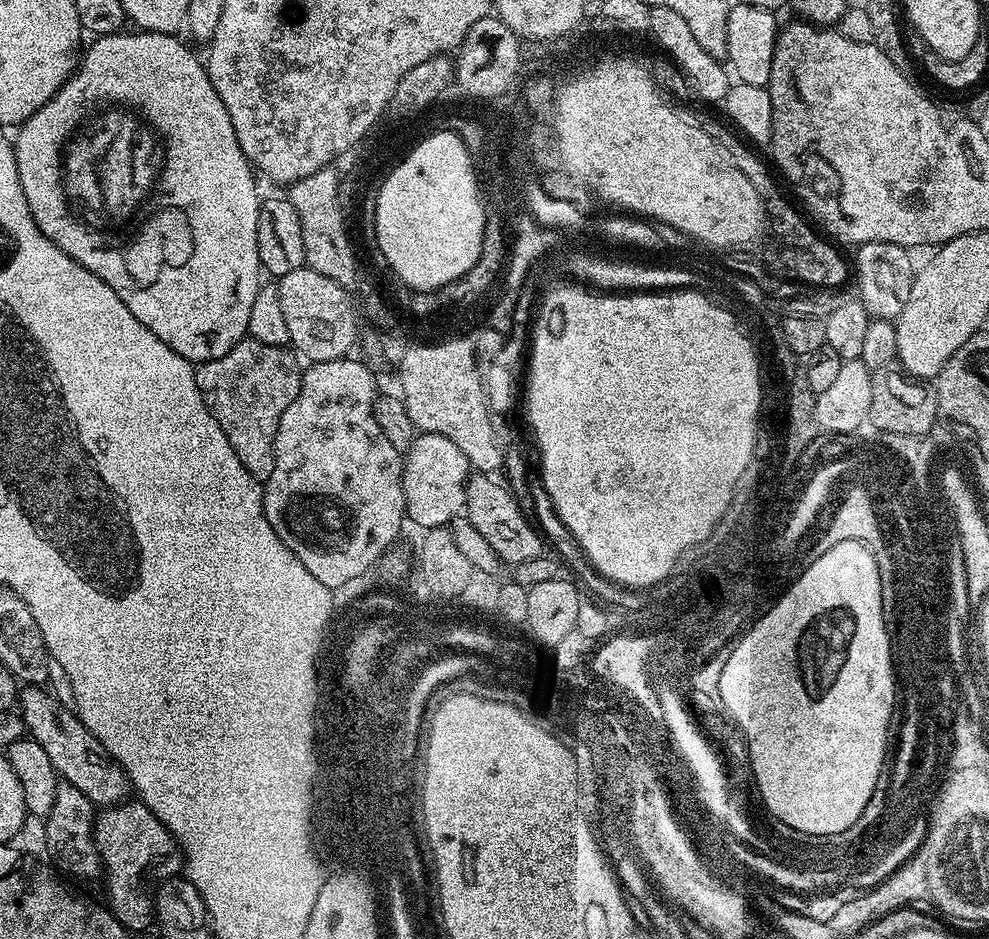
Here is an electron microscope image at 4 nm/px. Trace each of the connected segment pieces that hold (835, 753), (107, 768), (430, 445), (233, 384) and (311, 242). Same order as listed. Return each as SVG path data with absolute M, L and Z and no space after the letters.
M848 540L838 542L826 551L822 557L816 558L812 565L801 574L792 588L786 593L778 606L770 610L761 624L754 626L754 631L746 634L745 640L738 642L736 656L728 663L722 673L724 679L724 700L733 708L740 719L740 725L751 737L752 757L756 760L756 772L760 772L760 784L764 784L764 796L768 796L768 804L776 808L776 813L801 828L803 832L813 834L838 834L845 832L858 818L870 802L874 790L879 788L882 773L880 760L889 755L888 727L892 724L892 707L898 704L898 681L894 671L894 647L892 646L887 628L883 624L882 585L879 582L878 563L871 550L862 541Z
M24 686L18 692L18 713L27 728L27 735L46 750L54 770L61 780L73 783L78 790L86 794L96 806L119 804L130 792L128 775L122 766L109 754L86 730L80 717L69 705L60 703L51 691L44 686Z
M420 432L402 456L404 462L404 502L412 511L412 518L427 524L440 523L453 513L464 510L464 491L468 485L470 465L466 454L442 438L442 434Z
M245 338L238 341L234 350L230 350L230 354L222 354L224 362L218 364L218 368L210 366L210 370L204 370L212 374L212 380L218 380L218 382L222 380L222 386L220 386L222 390L220 390L220 396L216 396L218 402L211 408L212 413L218 426L222 426L222 432L226 434L226 438L232 439L236 450L252 470L252 477L257 482L268 480L270 474L274 474L274 444L278 434L278 424L286 406L290 406L290 402L298 398L302 368L301 365L296 365L296 360L291 355L296 357L287 347L266 346L257 340Z
M329 168L318 170L312 179L302 178L298 182L287 185L286 198L294 210L298 210L298 218L304 230L304 262L305 265L334 282L347 286L353 280L351 249L354 246L349 231L340 227L341 220L335 206L335 180Z

